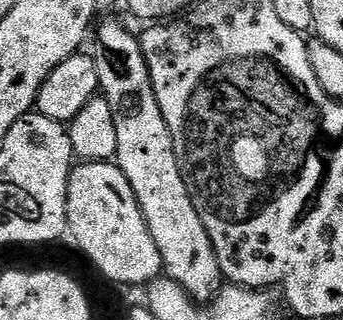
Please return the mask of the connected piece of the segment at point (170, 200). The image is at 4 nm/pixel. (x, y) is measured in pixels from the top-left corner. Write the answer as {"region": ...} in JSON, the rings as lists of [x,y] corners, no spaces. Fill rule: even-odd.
{"region":[[[103,19],[98,22],[99,38],[95,41],[95,50],[93,56],[95,58],[95,66],[97,67],[97,79],[99,80],[99,93],[109,103],[109,108],[113,111],[113,128],[117,131],[117,151],[115,152],[115,161],[119,166],[119,170],[125,175],[125,179],[129,179],[129,187],[133,187],[133,195],[137,195],[137,203],[141,207],[141,215],[145,219],[145,223],[149,227],[149,235],[153,235],[153,243],[157,243],[157,251],[163,260],[163,273],[172,281],[183,288],[185,292],[191,296],[191,300],[196,303],[210,303],[215,300],[221,286],[224,284],[225,278],[221,267],[217,263],[217,255],[213,251],[213,243],[209,239],[209,231],[205,231],[205,223],[201,223],[201,215],[197,215],[197,207],[193,207],[193,199],[189,195],[189,187],[185,187],[185,179],[181,175],[181,167],[177,163],[177,151],[173,151],[173,135],[169,135],[169,127],[165,123],[165,119],[161,115],[161,107],[157,103],[157,95],[151,86],[151,76],[149,75],[149,67],[145,63],[145,55],[143,49],[139,46],[139,37],[131,34],[125,26],[119,21],[107,21],[111,19]]]}

